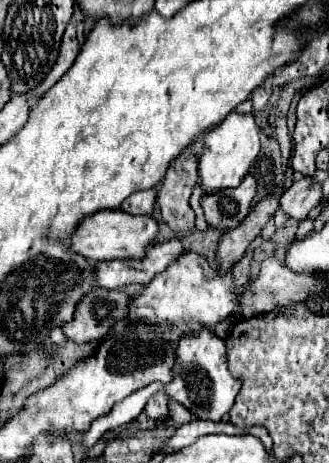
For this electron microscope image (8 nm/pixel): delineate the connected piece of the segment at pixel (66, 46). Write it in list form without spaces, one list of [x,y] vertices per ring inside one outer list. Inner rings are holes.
[[[69,24],[67,30],[65,30],[65,34],[63,34],[59,56],[57,56],[53,68],[49,70],[49,76],[45,76],[45,80],[37,88],[33,88],[33,96],[35,98],[43,96],[69,70],[69,66],[77,58],[77,52],[79,52],[79,42],[77,42],[77,36],[75,36],[75,24]]]

